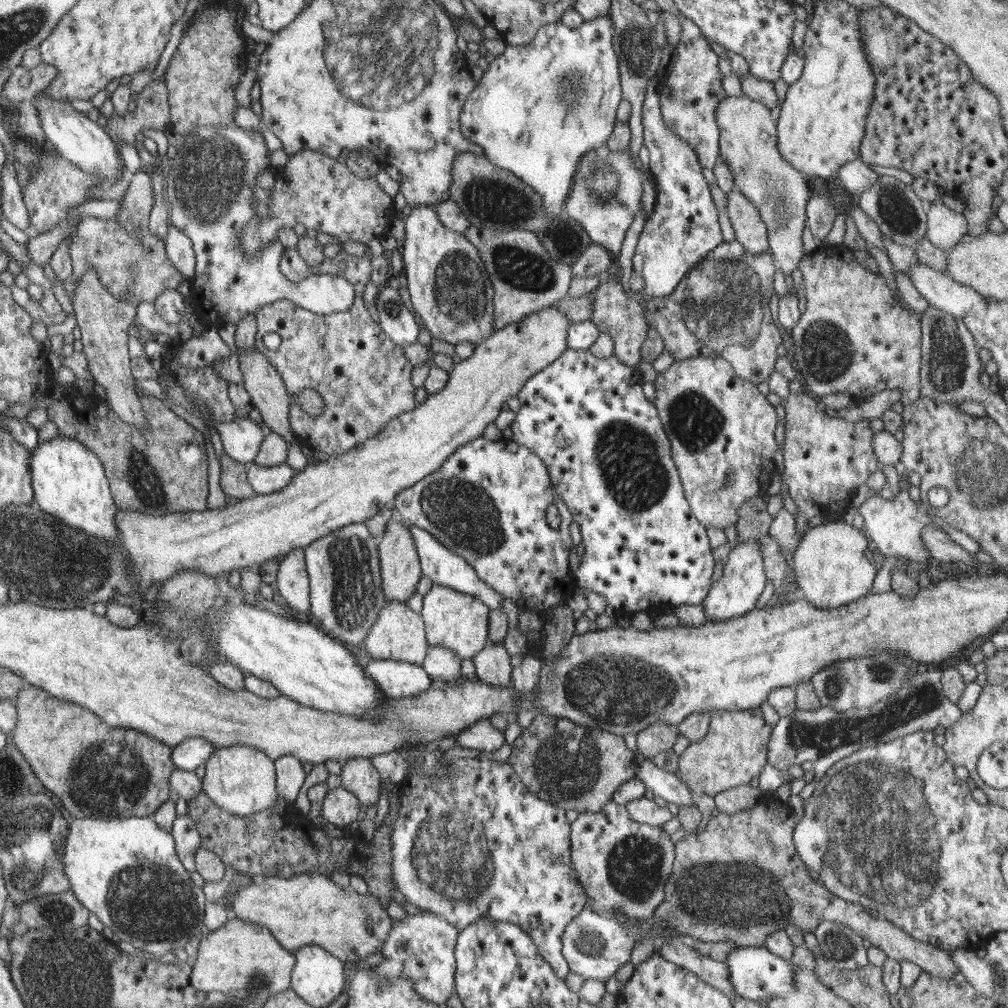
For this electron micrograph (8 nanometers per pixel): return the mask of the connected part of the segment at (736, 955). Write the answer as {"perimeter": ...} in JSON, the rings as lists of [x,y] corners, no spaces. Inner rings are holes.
{"perimeter":[[[739,947],[728,955],[728,959],[724,963],[726,963],[735,992],[740,997],[764,1003],[773,996],[789,994],[797,989],[793,961],[779,957],[767,948]]]}

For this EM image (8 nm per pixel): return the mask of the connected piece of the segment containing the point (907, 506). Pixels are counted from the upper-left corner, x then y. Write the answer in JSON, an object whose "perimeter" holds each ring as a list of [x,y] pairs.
{"perimeter":[[[903,490],[902,492],[897,493],[893,500],[883,499],[879,495],[879,492],[877,492],[877,495],[869,497],[869,499],[862,503],[858,510],[864,517],[864,526],[866,528],[865,532],[869,536],[868,538],[876,543],[876,547],[878,547],[877,550],[886,558],[890,558],[891,556],[903,556],[905,561],[910,564],[913,562],[923,562],[923,560],[929,560],[929,558],[931,558],[931,554],[926,552],[926,546],[924,546],[924,542],[922,542],[922,538],[920,538],[921,532],[927,524],[933,526],[934,529],[940,528],[937,527],[933,518],[931,519],[928,517],[924,510],[920,510],[920,508],[917,507],[917,504],[912,501],[912,498],[910,498],[908,490]]]}

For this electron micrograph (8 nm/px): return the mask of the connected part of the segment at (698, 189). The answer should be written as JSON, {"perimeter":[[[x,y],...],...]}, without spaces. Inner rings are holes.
{"perimeter":[[[650,78],[647,82],[641,119],[643,122],[643,144],[647,146],[650,153],[650,177],[653,179],[657,199],[651,216],[645,220],[640,233],[635,253],[633,256],[633,273],[640,275],[644,280],[643,293],[654,298],[664,298],[672,295],[678,284],[685,276],[693,270],[705,256],[710,254],[723,240],[719,221],[719,212],[716,210],[714,200],[708,183],[705,179],[701,162],[697,152],[679,137],[670,127],[665,125],[663,112],[660,108],[660,91],[656,89],[656,78]]]}

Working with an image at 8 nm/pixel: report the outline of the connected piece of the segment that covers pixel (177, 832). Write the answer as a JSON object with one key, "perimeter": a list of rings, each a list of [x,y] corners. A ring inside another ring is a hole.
{"perimeter":[[[178,816],[172,827],[173,836],[177,843],[177,852],[186,870],[194,872],[194,856],[200,848],[200,837],[196,832],[194,820],[188,816]]]}

